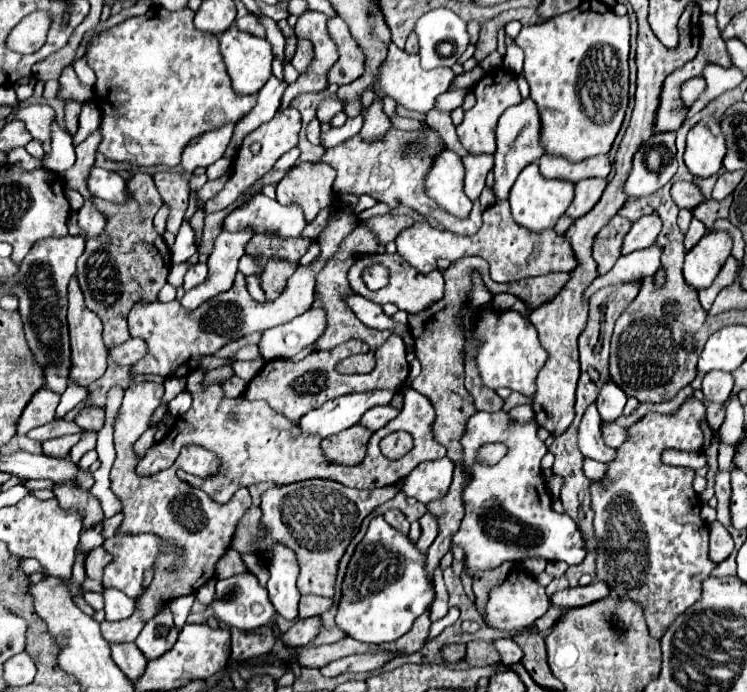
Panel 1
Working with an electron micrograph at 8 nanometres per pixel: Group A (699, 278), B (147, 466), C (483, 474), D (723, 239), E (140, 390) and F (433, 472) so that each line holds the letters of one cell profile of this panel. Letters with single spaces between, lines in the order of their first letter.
A D
B
C
E
F

